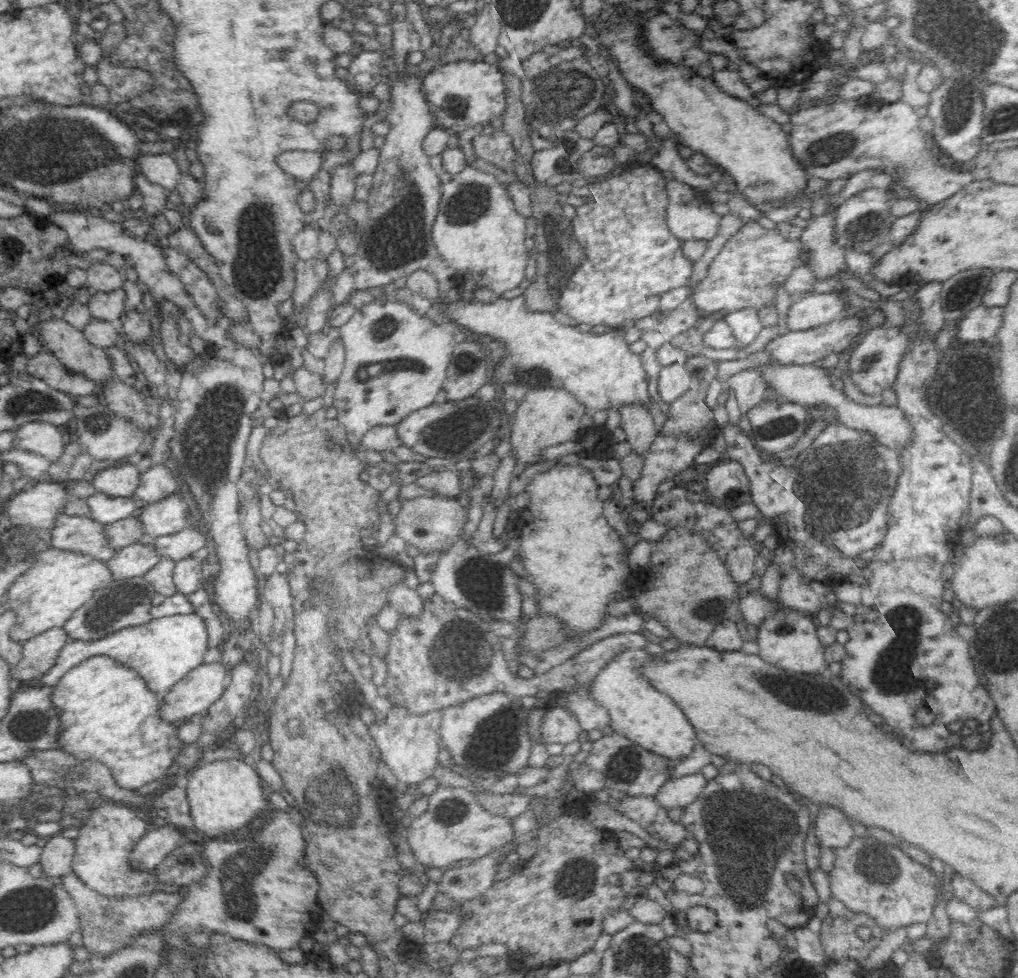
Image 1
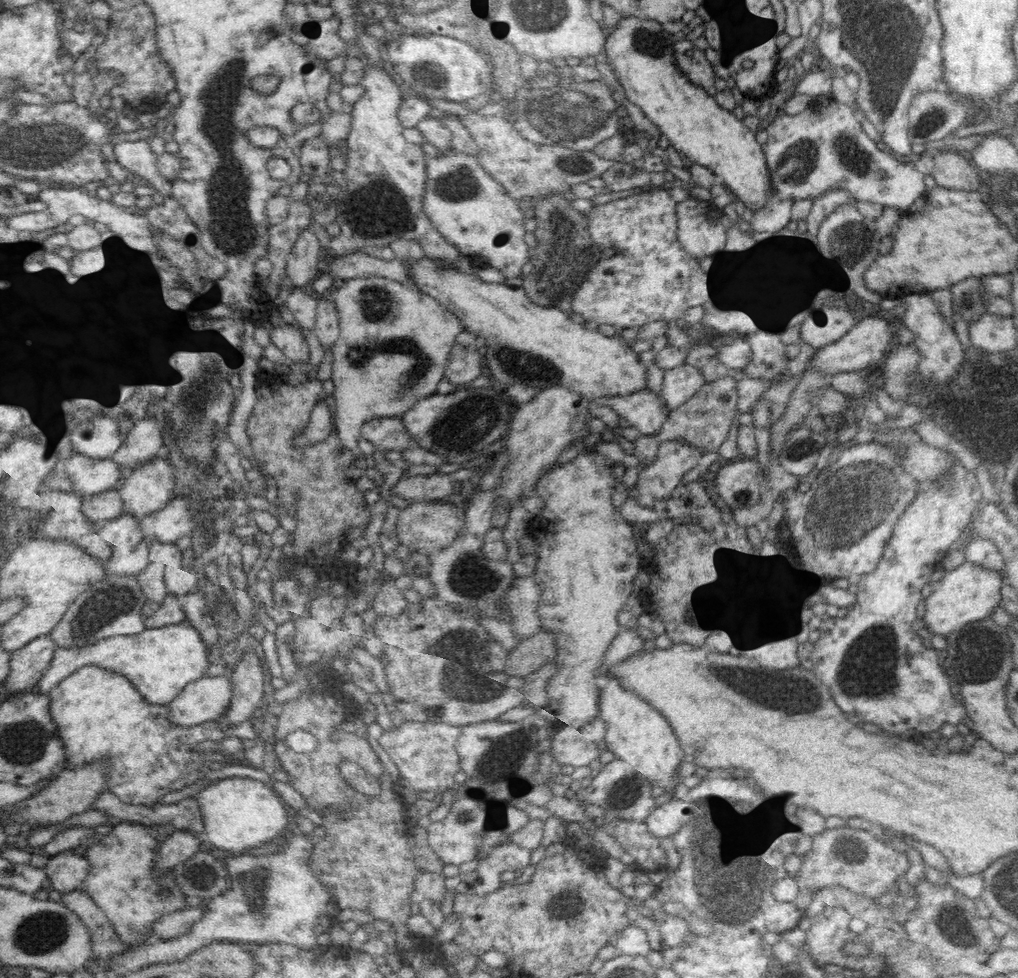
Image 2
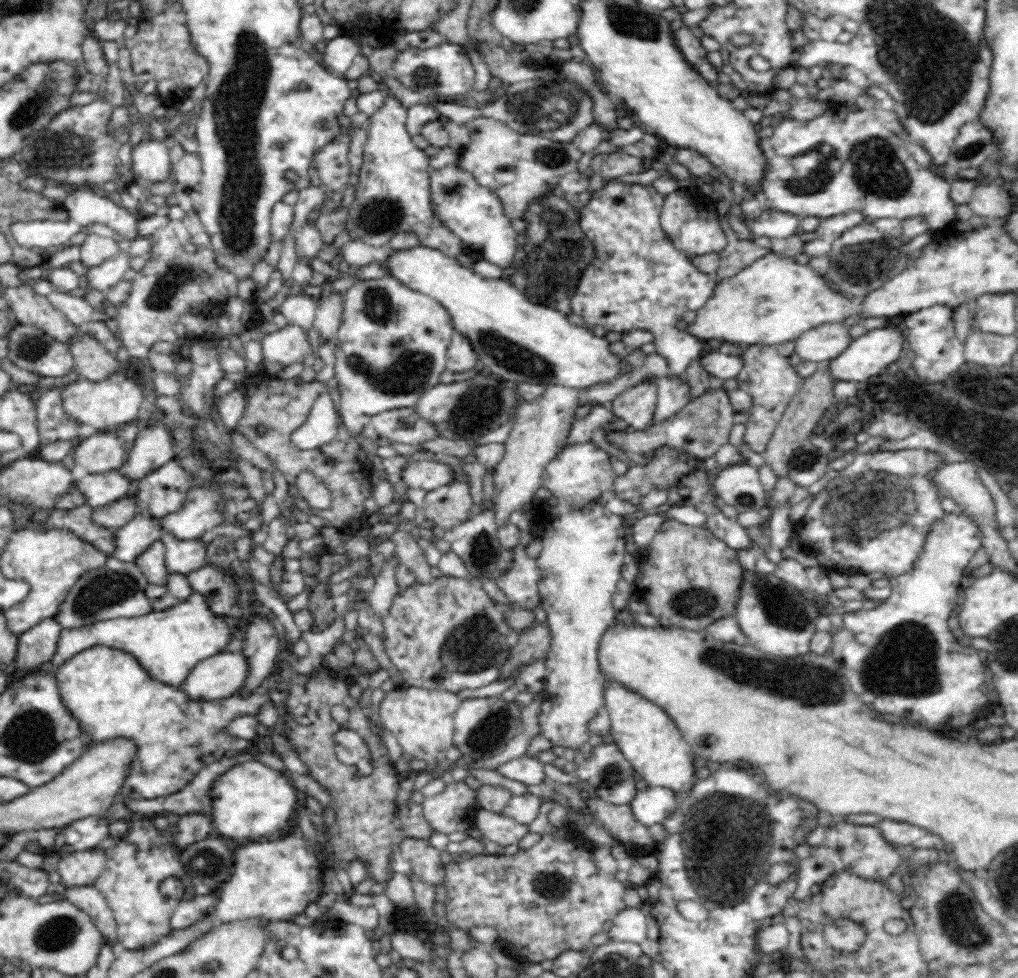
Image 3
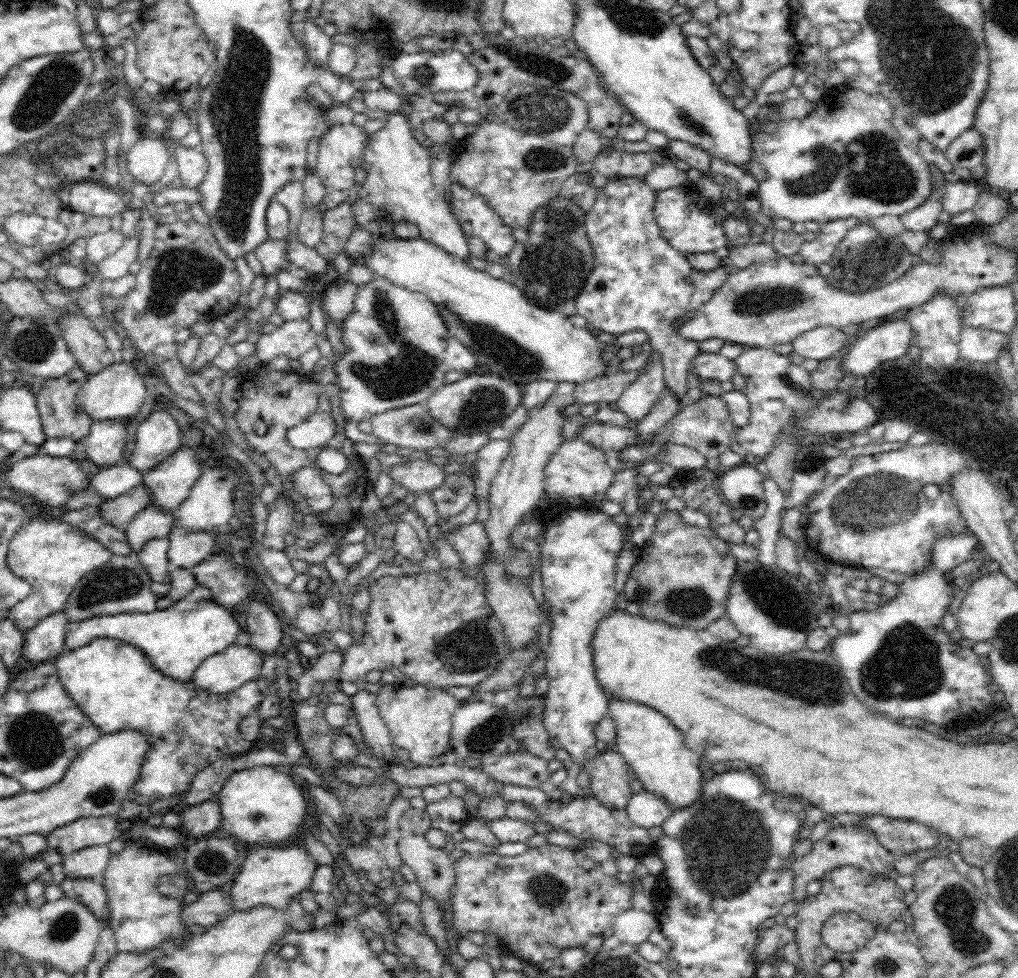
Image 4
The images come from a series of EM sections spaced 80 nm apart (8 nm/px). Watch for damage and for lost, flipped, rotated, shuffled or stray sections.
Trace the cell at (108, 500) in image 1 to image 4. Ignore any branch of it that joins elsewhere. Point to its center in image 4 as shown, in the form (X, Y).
(119, 479)

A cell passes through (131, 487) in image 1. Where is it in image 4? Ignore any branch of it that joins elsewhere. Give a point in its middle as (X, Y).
(107, 441)

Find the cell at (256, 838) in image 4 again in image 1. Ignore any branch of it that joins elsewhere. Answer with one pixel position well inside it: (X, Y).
(221, 796)

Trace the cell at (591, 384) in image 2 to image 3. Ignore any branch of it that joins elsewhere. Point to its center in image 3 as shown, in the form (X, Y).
(517, 342)

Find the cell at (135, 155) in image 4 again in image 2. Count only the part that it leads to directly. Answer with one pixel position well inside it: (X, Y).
(135, 156)

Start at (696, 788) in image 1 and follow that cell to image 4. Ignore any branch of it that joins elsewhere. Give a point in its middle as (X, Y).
(649, 810)

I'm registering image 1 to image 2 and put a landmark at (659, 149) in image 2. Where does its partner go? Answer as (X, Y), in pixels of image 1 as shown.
(644, 126)

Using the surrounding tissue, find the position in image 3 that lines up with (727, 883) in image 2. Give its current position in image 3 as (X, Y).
(719, 868)

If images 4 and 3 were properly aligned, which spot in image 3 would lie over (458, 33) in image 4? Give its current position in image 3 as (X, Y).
(458, 33)

